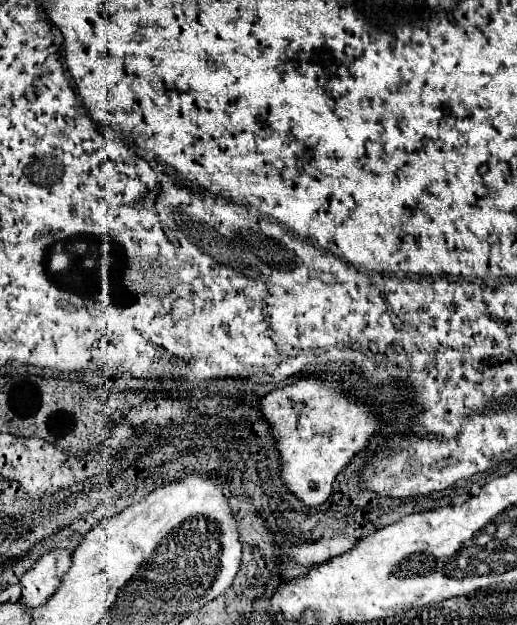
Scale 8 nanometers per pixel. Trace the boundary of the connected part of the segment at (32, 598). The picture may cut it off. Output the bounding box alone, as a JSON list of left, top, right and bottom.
[21,547,71,609]

